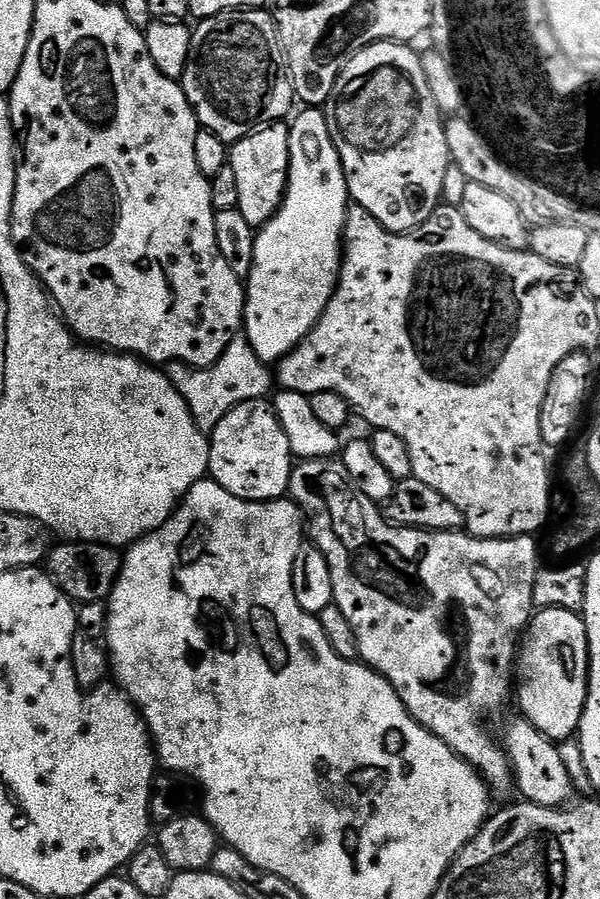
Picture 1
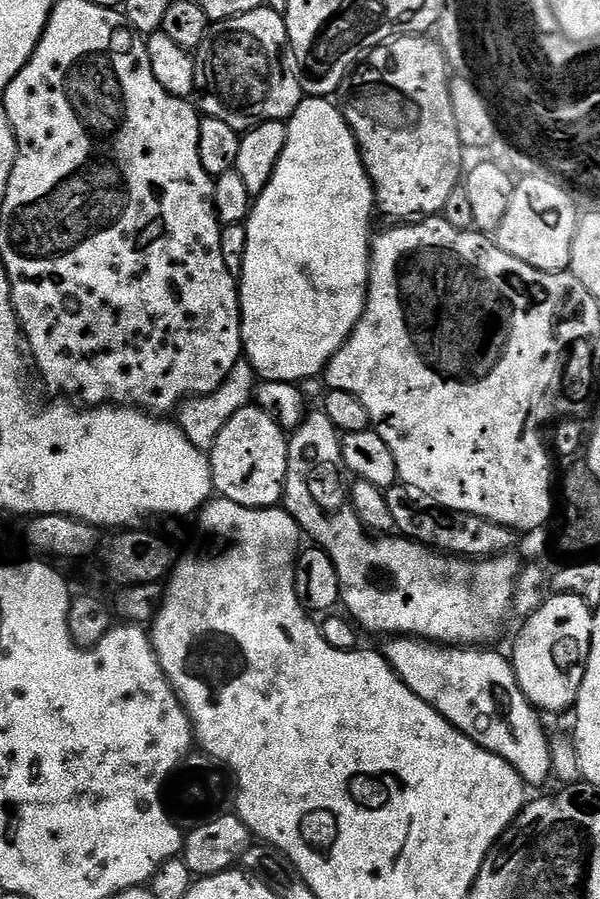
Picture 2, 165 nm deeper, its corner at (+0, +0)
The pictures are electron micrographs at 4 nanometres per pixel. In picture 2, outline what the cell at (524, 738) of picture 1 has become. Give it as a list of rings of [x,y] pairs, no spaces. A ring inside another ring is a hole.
[[[392,638],[385,644],[388,645],[382,648],[382,655],[388,661],[389,666],[400,675],[401,682],[411,692],[418,694],[418,698],[422,698],[422,702],[426,702],[431,708],[438,710],[438,714],[442,714],[442,718],[446,718],[446,722],[450,722],[462,734],[466,734],[466,738],[470,738],[478,746],[490,750],[490,754],[498,754],[498,758],[510,762],[510,766],[514,766],[514,770],[524,780],[525,785],[544,784],[550,780],[552,767],[550,766],[550,746],[548,745],[549,733],[544,733],[544,724],[540,721],[542,719],[541,713],[533,708],[532,703],[526,698],[526,694],[522,694],[522,690],[518,686],[516,671],[513,670],[511,659],[507,655],[499,656],[496,652],[484,652],[488,650],[481,650],[476,646],[441,646],[419,638]]]

